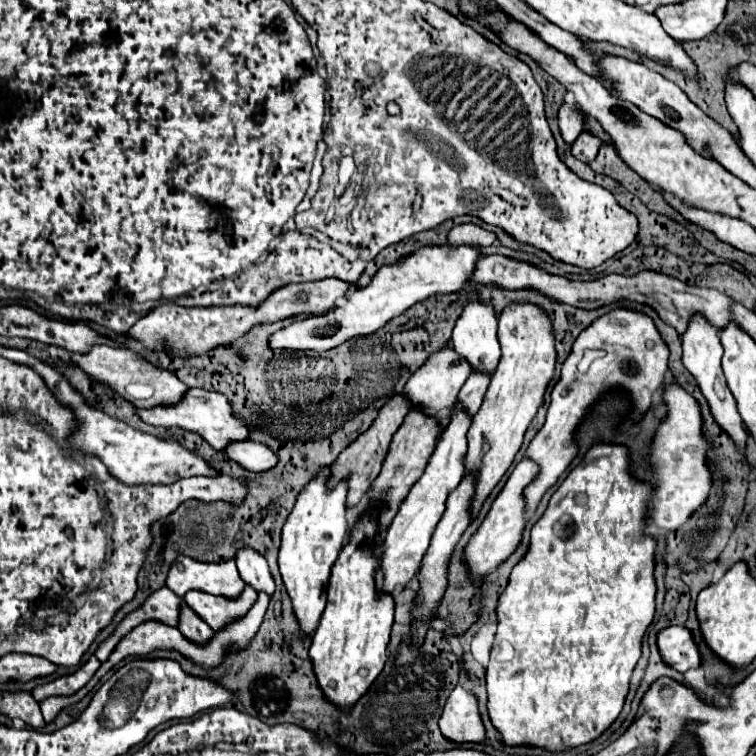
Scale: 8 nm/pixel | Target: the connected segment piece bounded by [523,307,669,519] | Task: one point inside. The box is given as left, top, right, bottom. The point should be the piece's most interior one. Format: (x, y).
(636, 356)

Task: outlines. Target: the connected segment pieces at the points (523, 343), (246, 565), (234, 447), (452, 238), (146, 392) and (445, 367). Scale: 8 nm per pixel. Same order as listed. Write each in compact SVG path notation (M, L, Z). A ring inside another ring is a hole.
M513 301L501 311L499 343L503 353L501 361L491 377L483 405L479 413L473 417L473 425L467 433L469 451L465 457L465 469L479 471L479 483L473 501L473 517L477 515L485 497L491 493L491 489L499 483L499 479L513 463L523 443L523 435L543 403L543 395L553 377L557 361L553 321L549 313L535 303Z
M243 547L243 549L239 549L239 553L235 553L235 563L237 563L239 575L245 583L249 583L257 591L265 591L265 593L273 595L275 581L271 577L265 557L259 551L255 551L251 547Z
M233 441L231 445L227 445L227 449L223 449L227 459L239 463L243 469L247 471L267 471L271 467L275 467L275 453L263 445L263 443L255 443L255 441Z
M475 223L455 225L447 237L449 245L483 245L483 247L487 247L493 241L495 241L495 233L483 229Z
M93 345L87 353L71 353L67 351L73 365L81 367L83 373L87 373L93 381L101 381L101 385L107 385L113 389L113 393L119 393L123 399L131 401L135 407L153 407L153 405L173 405L177 403L187 387L167 369L153 367L151 363L143 361L137 353L129 349L117 349L109 345Z
M445 343L443 347L433 351L429 355L429 359L409 377L409 381L405 385L405 395L411 399L413 407L423 405L425 413L439 415L445 409L455 405L455 397L459 395L459 389L467 381L469 373L471 373L471 365L467 365L467 361L463 361L463 357L459 357L459 353L455 353L455 349L451 349L451 343Z

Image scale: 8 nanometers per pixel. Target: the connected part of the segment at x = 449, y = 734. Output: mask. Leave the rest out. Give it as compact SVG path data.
M457 685L447 699L443 715L439 719L441 733L455 743L479 743L485 739L485 727L479 715L477 697Z

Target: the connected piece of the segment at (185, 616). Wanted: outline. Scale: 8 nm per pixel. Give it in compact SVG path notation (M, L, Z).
M181 601L181 607L179 607L179 629L183 635L187 635L193 641L205 641L213 635L213 629L205 621L201 621L193 613L193 609L185 605L185 601Z

